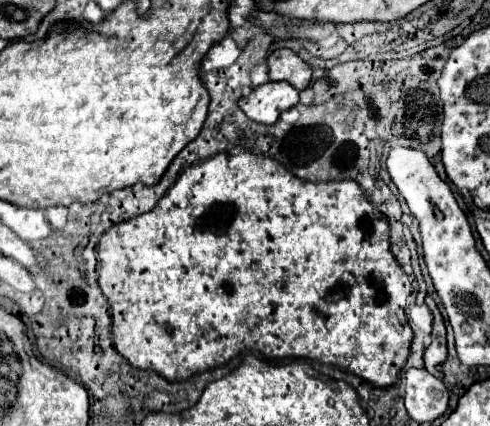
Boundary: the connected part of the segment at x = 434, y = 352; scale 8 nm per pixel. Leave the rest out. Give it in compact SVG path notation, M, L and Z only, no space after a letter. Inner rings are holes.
M426 295L426 305L434 315L434 331L432 331L432 343L424 353L424 361L426 361L426 369L432 375L436 375L438 379L442 379L442 363L446 361L446 327L444 327L444 319L430 295Z

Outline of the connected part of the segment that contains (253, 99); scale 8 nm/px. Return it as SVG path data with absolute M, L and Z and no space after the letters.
M268 81L250 91L250 95L238 99L238 107L248 119L264 125L276 123L282 111L298 103L298 91L284 81Z

